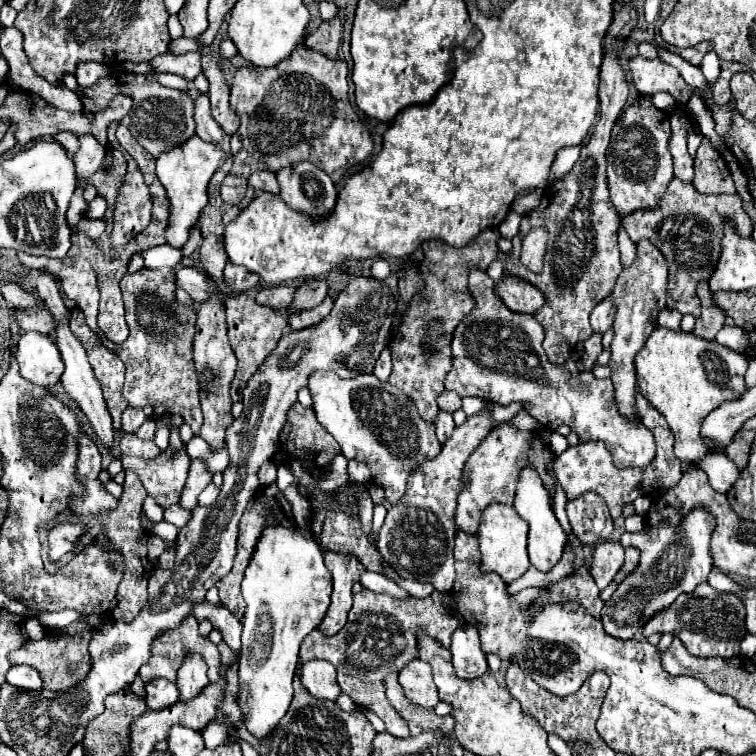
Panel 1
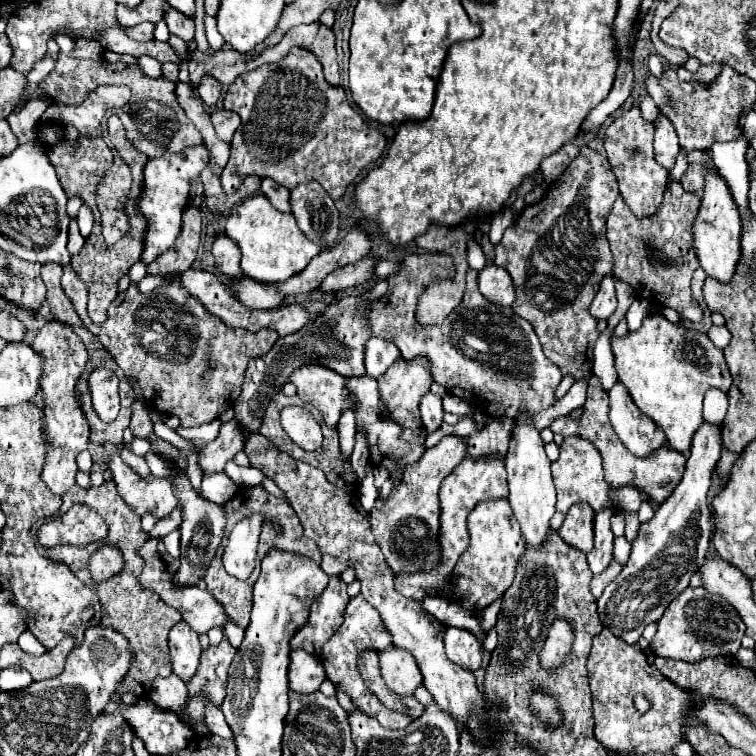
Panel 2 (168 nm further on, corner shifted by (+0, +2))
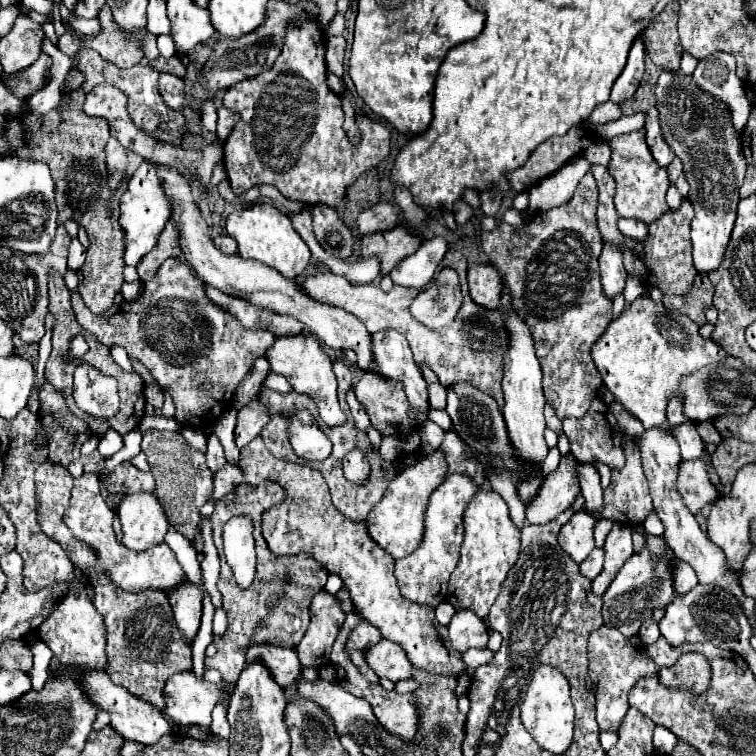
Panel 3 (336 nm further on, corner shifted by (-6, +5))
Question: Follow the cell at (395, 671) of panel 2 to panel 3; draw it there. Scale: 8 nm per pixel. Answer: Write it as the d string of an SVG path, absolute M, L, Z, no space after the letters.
M385 638L381 640L381 644L369 648L367 662L379 678L389 678L391 682L407 680L413 676L413 664L409 664L405 650Z

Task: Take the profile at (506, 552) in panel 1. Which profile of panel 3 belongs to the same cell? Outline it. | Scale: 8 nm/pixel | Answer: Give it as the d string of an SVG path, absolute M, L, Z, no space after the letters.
M483 488L469 502L463 516L463 526L465 526L465 540L461 544L461 560L451 574L447 600L457 610L459 608L471 610L479 618L485 618L499 594L501 582L505 580L511 566L517 562L521 532L517 532L517 526L513 526L505 500L497 496L497 492L491 488Z

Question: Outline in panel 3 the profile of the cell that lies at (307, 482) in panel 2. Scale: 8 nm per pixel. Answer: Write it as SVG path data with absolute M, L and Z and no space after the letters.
M261 436L241 448L239 468L245 472L245 480L251 486L259 486L265 480L275 480L287 490L283 504L263 512L263 536L273 554L283 556L307 552L315 556L331 574L341 576L343 584L351 592L357 612L361 612L365 620L383 634L383 638L403 646L415 668L435 676L459 676L463 672L463 654L449 648L449 640L445 636L447 628L435 620L435 608L403 600L393 576L395 560L385 554L375 540L371 540L365 522L349 520L337 512L331 502L329 486L319 470L277 460L265 448Z

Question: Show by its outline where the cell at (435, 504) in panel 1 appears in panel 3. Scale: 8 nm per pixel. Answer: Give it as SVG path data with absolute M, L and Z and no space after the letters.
M435 450L433 454L421 458L415 466L405 468L397 478L393 478L379 504L369 512L365 522L371 538L377 540L377 544L383 546L383 550L389 552L395 560L413 554L417 550L417 544L421 544L421 536L425 536L425 512L429 496L445 480L447 468L449 464L445 460L445 454L441 450Z

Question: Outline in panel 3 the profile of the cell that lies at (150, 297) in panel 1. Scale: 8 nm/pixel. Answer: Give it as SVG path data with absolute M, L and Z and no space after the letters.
M179 258L165 260L161 264L157 276L145 284L145 292L137 300L115 304L109 310L105 310L103 314L95 316L93 312L89 312L89 308L85 308L81 294L75 292L75 294L71 294L71 306L73 306L77 322L85 330L93 332L101 344L105 344L107 348L123 346L131 360L141 362L151 372L155 382L169 390L169 394L175 402L175 408L177 408L179 422L183 426L195 426L199 430L211 426L213 420L217 420L223 412L227 412L231 408L233 394L235 394L237 386L241 384L243 376L251 370L255 358L265 354L269 344L273 344L273 340L277 338L277 336L273 336L273 332L247 330L231 314L225 314L221 308L217 308L205 296L203 282Z

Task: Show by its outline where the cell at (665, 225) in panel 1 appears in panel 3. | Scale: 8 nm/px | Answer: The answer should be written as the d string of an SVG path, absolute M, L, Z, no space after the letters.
M593 166L591 172L599 186L599 208L597 208L599 230L601 230L605 242L617 244L621 248L625 268L629 270L629 274L639 278L641 282L645 280L643 284L647 284L647 286L649 284L657 286L665 296L687 296L691 292L693 280L697 276L697 270L693 268L693 260L691 260L689 230L691 230L691 220L693 220L693 206L689 204L689 200L683 198L683 202L677 210L669 210L657 222L649 224L649 234L645 240L629 240L617 228L619 216L617 216L617 210L613 204L613 192L615 192L613 176L609 176L605 166Z

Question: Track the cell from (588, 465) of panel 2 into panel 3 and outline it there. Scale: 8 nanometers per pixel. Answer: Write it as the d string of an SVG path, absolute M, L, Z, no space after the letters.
M573 454L561 456L557 472L551 472L545 478L535 502L527 508L527 520L531 524L549 524L555 516L573 506L573 500L581 492L577 480L577 466L579 460Z

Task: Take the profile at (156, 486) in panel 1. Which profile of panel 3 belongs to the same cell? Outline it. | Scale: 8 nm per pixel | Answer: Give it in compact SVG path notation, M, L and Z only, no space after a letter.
M153 492L125 496L119 506L117 514L123 526L123 544L127 548L147 550L165 538L171 524L165 516L163 504Z

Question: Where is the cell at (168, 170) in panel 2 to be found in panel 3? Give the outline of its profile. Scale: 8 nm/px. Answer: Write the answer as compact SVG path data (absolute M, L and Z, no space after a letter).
M145 160L137 172L131 176L127 192L121 196L119 208L121 216L119 222L125 230L125 262L131 266L137 266L139 260L153 250L153 244L157 244L157 236L161 236L161 230L171 220L171 204L165 196L165 188L161 186L161 180L157 176L159 164Z

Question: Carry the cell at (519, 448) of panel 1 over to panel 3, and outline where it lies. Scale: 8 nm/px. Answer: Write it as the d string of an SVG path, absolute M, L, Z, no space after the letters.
M449 474L445 484L441 484L429 498L429 510L425 514L425 538L421 546L395 562L395 578L401 588L401 594L417 604L437 606L447 600L447 582L451 572L459 562L459 548L463 544L463 512L469 506L469 500L481 490L479 484L473 484L465 474Z

